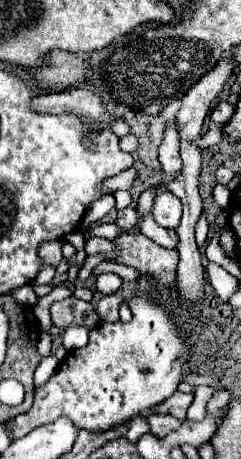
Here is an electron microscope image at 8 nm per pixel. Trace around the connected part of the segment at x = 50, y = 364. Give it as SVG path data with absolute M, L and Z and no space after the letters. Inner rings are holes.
M54 355L42 359L42 363L38 365L38 369L36 369L36 373L34 373L34 387L36 387L36 389L38 389L40 385L44 385L44 383L52 377L52 373L56 373L58 363L60 363L60 361L58 361Z

